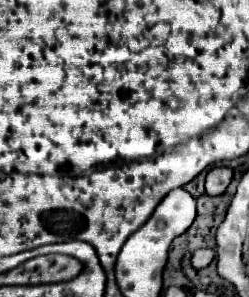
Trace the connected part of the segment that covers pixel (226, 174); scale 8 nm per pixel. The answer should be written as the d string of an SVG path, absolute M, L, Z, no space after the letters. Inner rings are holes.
M214 167L206 175L206 193L208 195L222 195L230 185L232 169L230 167Z

